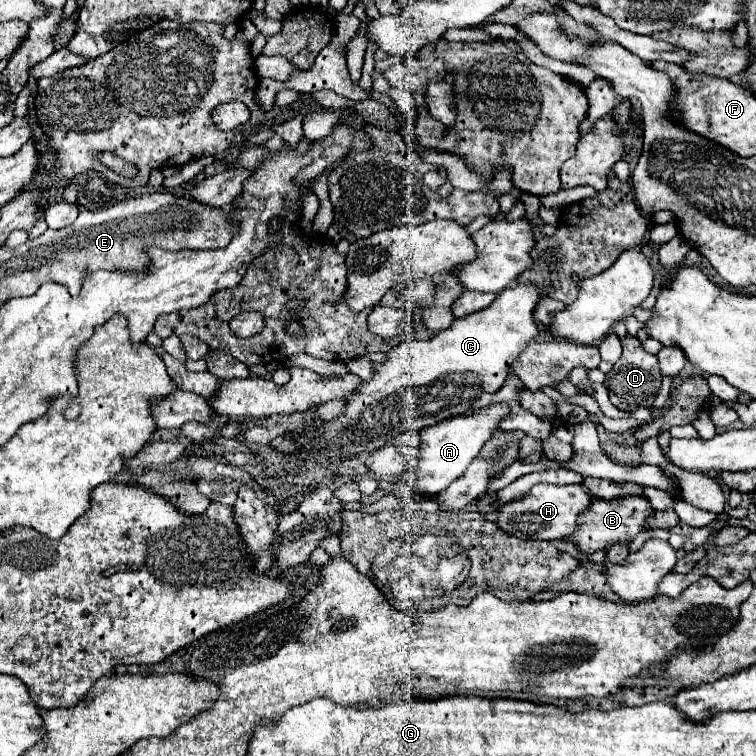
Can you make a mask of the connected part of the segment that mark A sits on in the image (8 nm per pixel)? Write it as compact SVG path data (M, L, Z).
M497 402L497 404L475 410L473 414L459 414L439 424L433 424L429 428L423 428L421 430L421 456L417 458L417 464L413 464L413 468L409 468L401 476L397 494L403 496L405 502L413 502L409 492L419 492L419 494L443 492L453 480L465 474L467 466L473 462L473 458L479 456L485 442L499 428L499 422L507 418L509 414L511 414L511 408L507 404Z

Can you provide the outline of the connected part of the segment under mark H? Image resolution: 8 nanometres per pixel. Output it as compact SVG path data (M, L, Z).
M537 484L523 500L507 502L501 508L501 516L497 526L505 532L527 538L527 540L561 540L577 530L577 520L591 504L591 496L583 484L569 486L553 486L553 484Z

